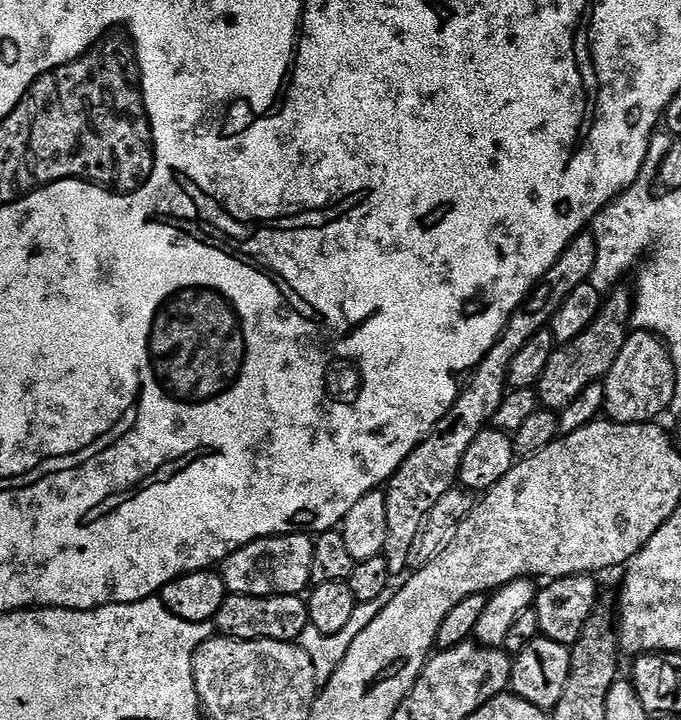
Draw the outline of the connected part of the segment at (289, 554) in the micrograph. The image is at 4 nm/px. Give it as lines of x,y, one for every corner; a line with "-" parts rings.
303,532
288,536
264,536
249,544
242,544
234,554
227,556
218,571
229,593
238,596
300,596
312,584
314,562
313,537

